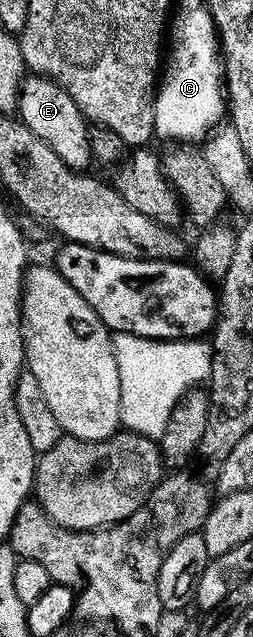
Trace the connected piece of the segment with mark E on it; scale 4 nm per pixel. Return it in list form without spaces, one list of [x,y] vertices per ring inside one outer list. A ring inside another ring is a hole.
[[[27,74],[22,80],[22,91],[18,94],[16,115],[24,126],[40,137],[40,141],[44,141],[44,145],[48,145],[48,149],[52,149],[52,153],[56,153],[56,157],[60,157],[60,161],[64,161],[64,165],[68,165],[68,169],[85,172],[89,168],[86,166],[91,165],[92,156],[88,121],[80,113],[76,101],[72,101],[60,85],[43,75]]]

